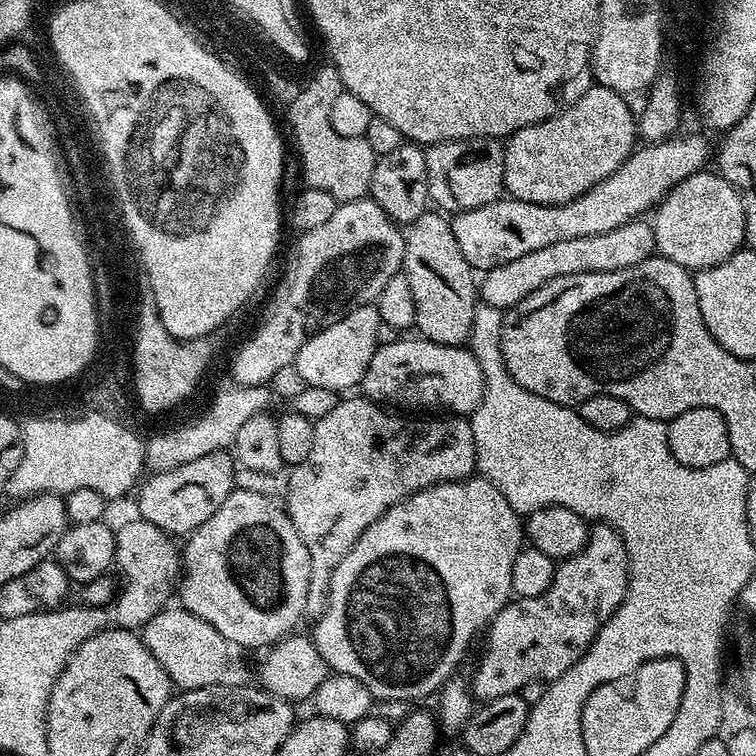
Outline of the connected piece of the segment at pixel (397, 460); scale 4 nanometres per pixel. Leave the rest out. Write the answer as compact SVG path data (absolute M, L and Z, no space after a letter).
M363 394L349 400L337 399L334 410L321 420L315 421L314 446L306 462L295 465L288 476L288 493L282 499L306 554L310 554L312 577L310 590L306 594L306 613L312 618L319 617L328 601L328 579L334 574L338 562L350 554L354 542L390 506L402 502L418 490L429 488L451 480L466 480L476 472L476 447L471 419L455 414L437 415L437 420L407 420L407 415L397 414L387 407L375 404Z

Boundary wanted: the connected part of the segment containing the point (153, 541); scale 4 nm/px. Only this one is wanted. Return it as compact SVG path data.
M146 518L117 527L115 533L114 564L117 569L120 567L122 587L114 597L110 616L115 627L140 630L146 622L150 622L150 618L154 618L154 614L166 607L171 596L173 599L174 589L182 576L182 552L171 535L152 525Z

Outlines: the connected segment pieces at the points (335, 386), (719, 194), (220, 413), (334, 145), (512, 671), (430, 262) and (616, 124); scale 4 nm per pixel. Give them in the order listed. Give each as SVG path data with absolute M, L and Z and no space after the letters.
M375 303L363 304L350 310L338 322L326 326L321 332L313 332L307 342L298 350L294 372L304 379L307 386L322 386L337 394L343 388L352 388L361 383L368 363L378 347L378 330L381 327L380 315Z
M701 170L690 178L678 182L674 190L656 205L650 223L656 239L656 252L670 262L678 262L678 266L689 270L699 270L718 266L726 262L734 253L741 251L744 239L744 207L740 201L740 193L719 171Z
M231 386L225 392L220 392L212 400L212 405L201 414L197 420L184 424L181 428L172 428L169 432L160 432L151 441L147 441L144 458L147 467L153 473L166 471L168 468L182 466L193 462L211 452L222 452L231 449L236 443L238 430L250 418L261 415L268 404L269 389L264 386L250 386L242 388Z
M331 66L320 68L312 77L301 87L298 98L294 102L287 105L288 124L292 127L292 136L296 139L296 148L300 151L300 164L304 167L303 183L310 188L318 190L326 190L326 194L330 194L338 202L346 200L362 200L371 193L372 179L374 178L374 166L378 157L374 154L374 150L370 150L370 142L366 142L363 136L358 138L342 138L342 134L334 131L334 126L330 126L330 106L334 102L334 98L338 98L338 94L344 91L344 84L340 80L338 70Z
M593 523L588 529L586 546L578 554L557 563L550 590L542 590L542 594L534 598L513 599L487 625L480 661L477 662L472 676L470 675L470 691L473 697L477 701L487 702L503 696L515 696L520 693L522 686L530 682L551 682L566 674L566 670L570 670L570 666L574 666L574 662L578 662L582 654L586 654L614 610L618 610L618 606L626 598L627 589L628 555L622 538L609 524Z
M429 210L407 225L402 271L414 293L415 331L436 344L467 345L478 303L478 276L458 250L458 241L454 239L452 222L447 215Z
M606 86L588 88L578 102L537 124L507 137L504 149L504 190L511 199L535 204L565 204L610 178L632 155L638 144L638 120L625 97Z

